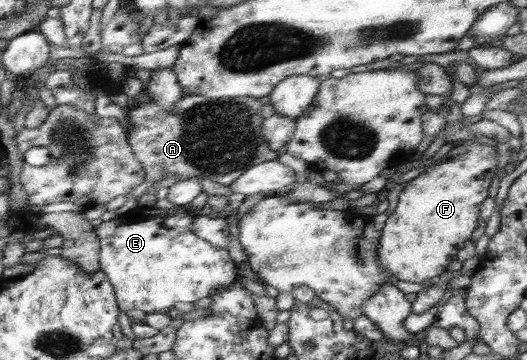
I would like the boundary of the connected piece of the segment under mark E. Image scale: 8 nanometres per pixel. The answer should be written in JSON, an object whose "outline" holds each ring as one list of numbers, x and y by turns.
{"outline":[[189,204,170,209,137,207,128,214,102,222,96,227,100,241,100,270,114,285,119,309,125,313,141,309,146,313,167,313,175,303,194,303,215,293,219,287,229,287,237,280,236,265,225,249,215,249,211,243,191,230,197,209]]}

